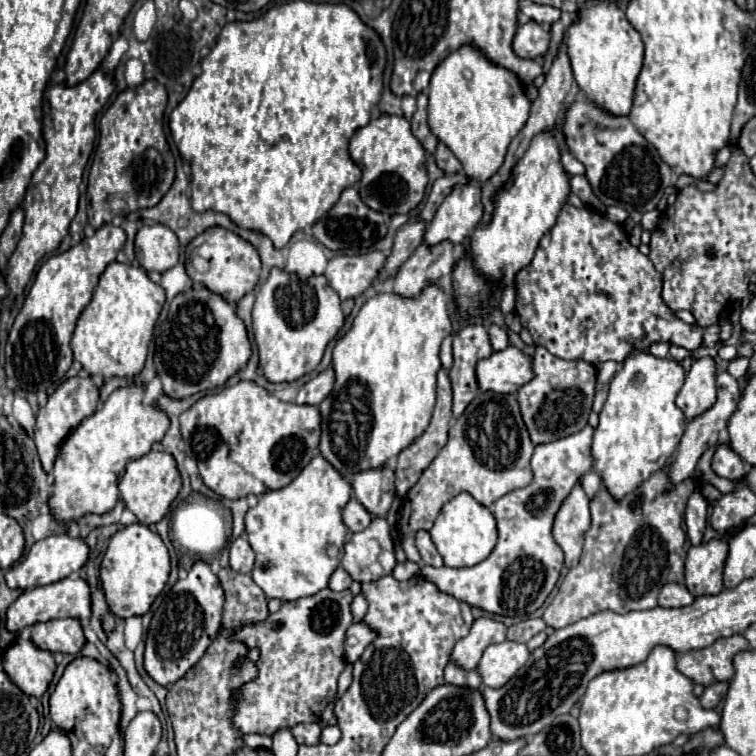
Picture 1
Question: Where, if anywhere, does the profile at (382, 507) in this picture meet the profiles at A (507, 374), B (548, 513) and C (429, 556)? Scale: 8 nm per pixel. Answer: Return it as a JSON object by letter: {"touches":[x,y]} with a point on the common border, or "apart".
{"A":"apart","B":"apart","C":"apart"}

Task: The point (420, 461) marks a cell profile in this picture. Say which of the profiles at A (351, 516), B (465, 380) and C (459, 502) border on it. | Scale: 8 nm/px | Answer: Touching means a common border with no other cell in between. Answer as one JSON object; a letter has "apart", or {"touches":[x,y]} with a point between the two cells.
{"A":"apart","B":{"touches":[452,394]},"C":"apart"}

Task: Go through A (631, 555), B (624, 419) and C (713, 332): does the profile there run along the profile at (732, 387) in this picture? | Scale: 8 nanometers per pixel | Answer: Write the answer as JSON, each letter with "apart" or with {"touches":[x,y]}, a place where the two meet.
{"A":{"touches":[671,482]},"B":{"touches":[677,445]},"C":"apart"}

